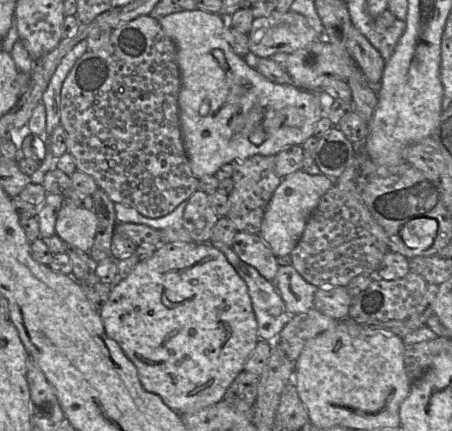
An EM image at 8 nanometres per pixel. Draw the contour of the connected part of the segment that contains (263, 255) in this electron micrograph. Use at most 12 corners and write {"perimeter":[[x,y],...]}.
{"perimeter":[[237,231],[232,249],[274,281],[277,257],[260,235]]}

